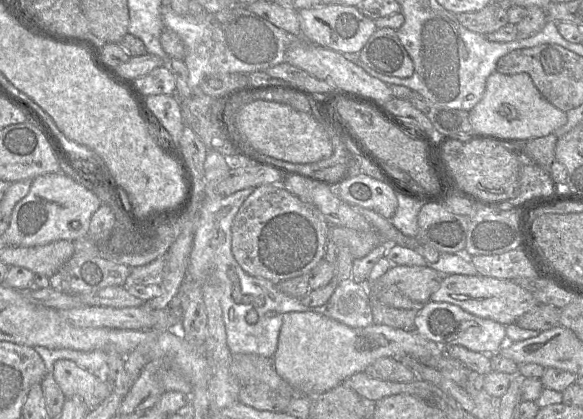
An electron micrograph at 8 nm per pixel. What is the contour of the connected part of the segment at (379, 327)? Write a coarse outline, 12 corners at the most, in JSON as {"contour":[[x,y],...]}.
{"contour":[[283,315],[272,360],[315,397],[379,358],[442,348],[416,331]]}

